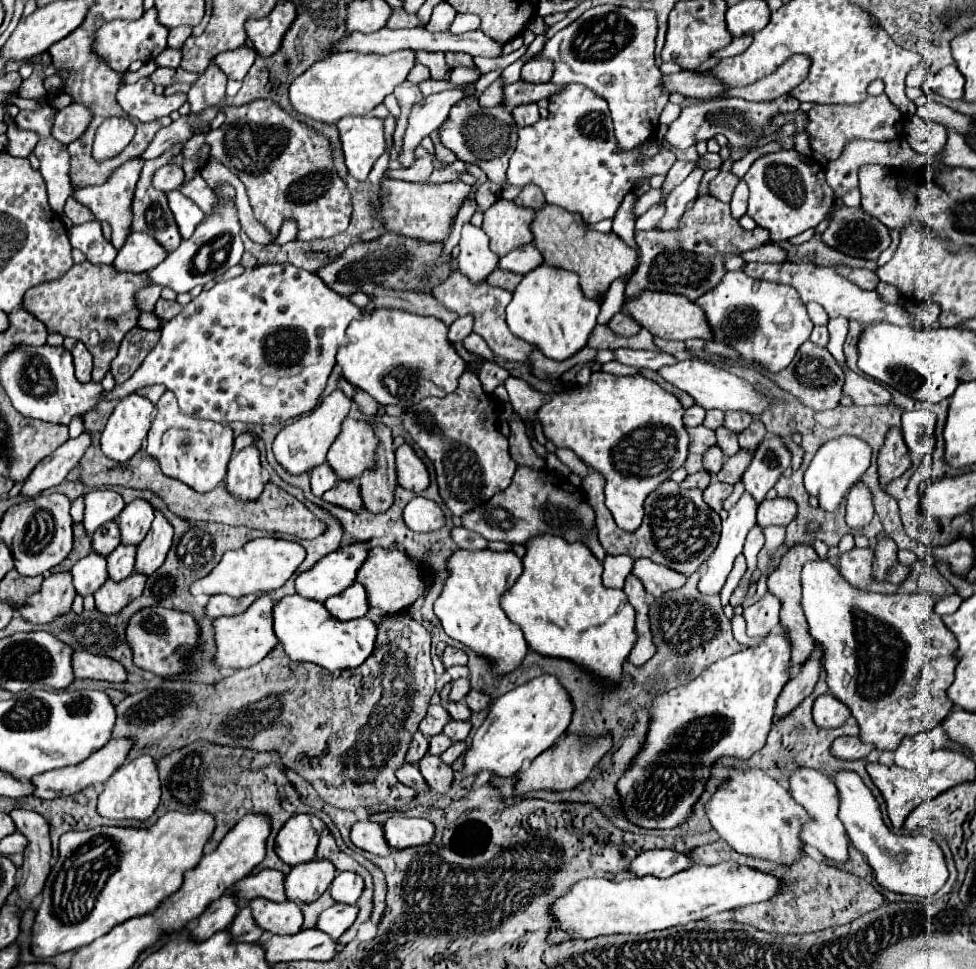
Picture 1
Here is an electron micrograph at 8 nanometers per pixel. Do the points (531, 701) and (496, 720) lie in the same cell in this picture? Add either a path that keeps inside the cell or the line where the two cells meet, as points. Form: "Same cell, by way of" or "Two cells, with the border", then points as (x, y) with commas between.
Same cell, by way of (506, 714)

